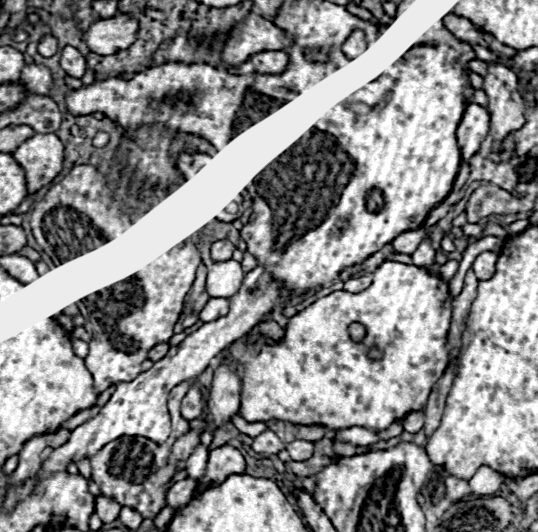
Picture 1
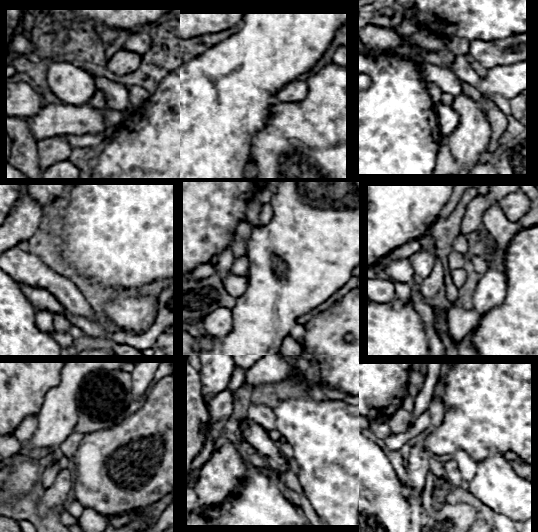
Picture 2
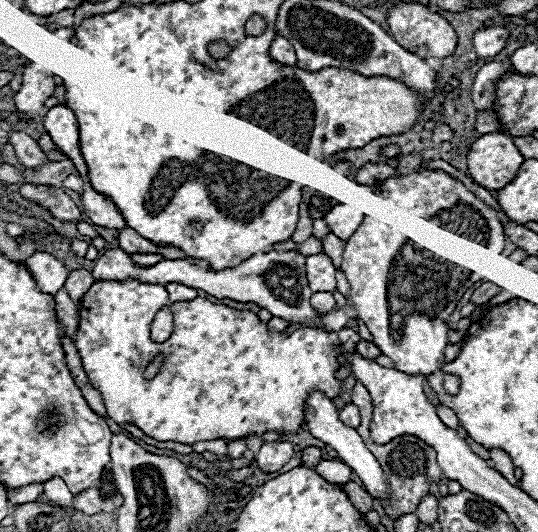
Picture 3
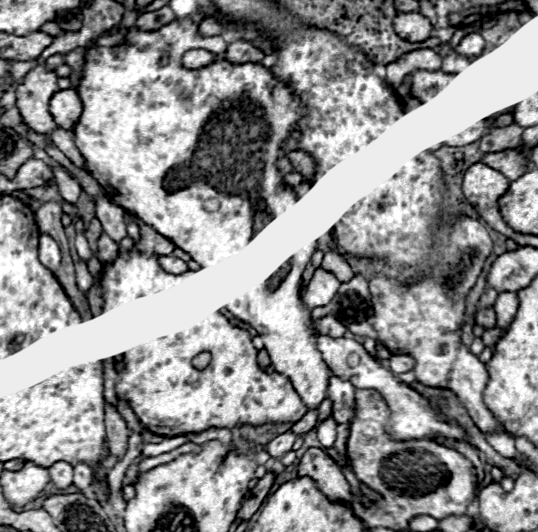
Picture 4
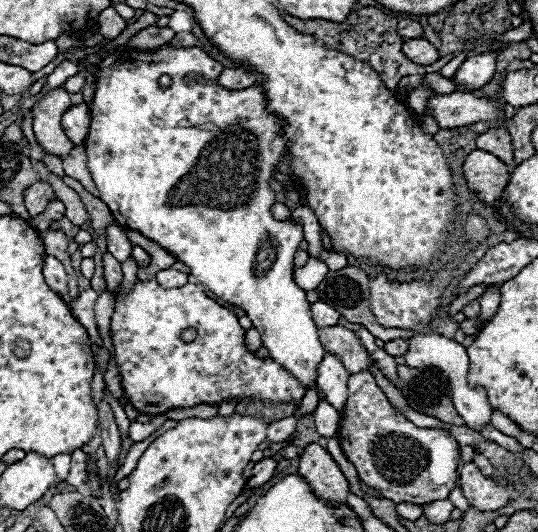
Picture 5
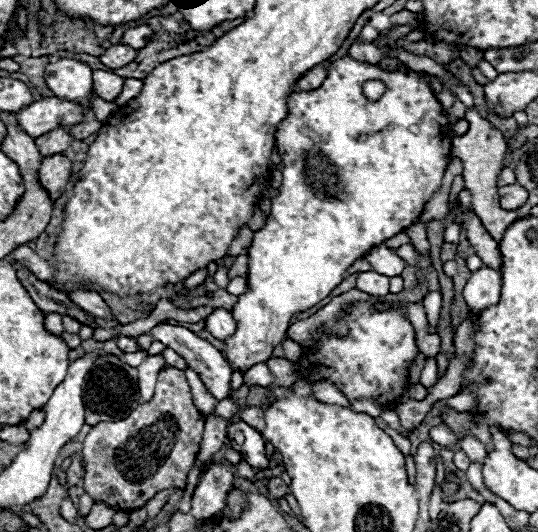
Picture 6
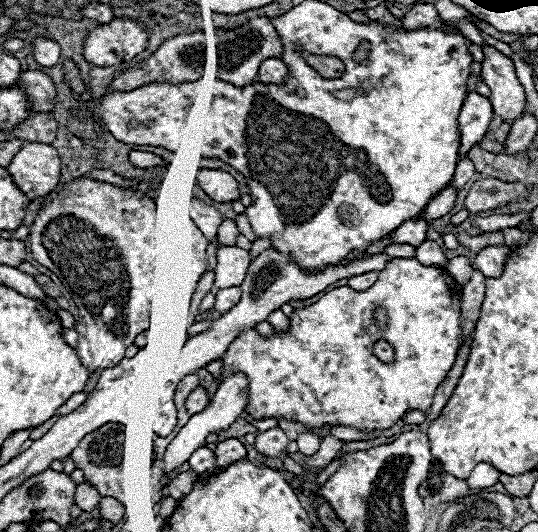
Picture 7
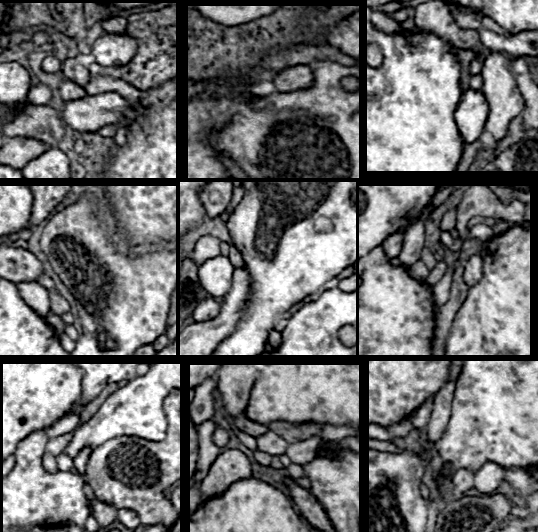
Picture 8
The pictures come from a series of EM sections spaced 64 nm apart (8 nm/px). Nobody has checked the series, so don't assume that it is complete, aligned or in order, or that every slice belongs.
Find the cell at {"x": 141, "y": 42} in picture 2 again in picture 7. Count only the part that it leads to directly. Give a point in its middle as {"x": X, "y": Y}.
{"x": 103, "y": 14}

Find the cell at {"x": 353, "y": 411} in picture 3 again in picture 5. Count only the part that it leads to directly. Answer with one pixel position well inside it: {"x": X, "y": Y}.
{"x": 331, "y": 379}

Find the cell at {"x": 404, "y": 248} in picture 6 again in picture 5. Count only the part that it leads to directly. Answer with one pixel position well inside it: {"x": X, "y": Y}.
{"x": 118, "y": 246}

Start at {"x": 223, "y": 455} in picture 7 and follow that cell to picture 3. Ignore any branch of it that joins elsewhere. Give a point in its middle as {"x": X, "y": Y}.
{"x": 311, "y": 455}

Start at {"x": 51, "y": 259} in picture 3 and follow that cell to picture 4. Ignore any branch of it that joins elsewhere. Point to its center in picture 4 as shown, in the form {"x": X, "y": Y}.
{"x": 48, "y": 255}

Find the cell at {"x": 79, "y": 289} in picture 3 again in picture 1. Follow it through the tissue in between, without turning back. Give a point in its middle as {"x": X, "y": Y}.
{"x": 448, "y": 271}

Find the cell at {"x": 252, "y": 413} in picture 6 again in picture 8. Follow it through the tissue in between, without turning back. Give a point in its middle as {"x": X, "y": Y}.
{"x": 270, "y": 443}

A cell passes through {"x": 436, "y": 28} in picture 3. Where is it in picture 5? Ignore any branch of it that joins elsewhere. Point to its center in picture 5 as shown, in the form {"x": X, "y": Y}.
{"x": 418, "y": 51}

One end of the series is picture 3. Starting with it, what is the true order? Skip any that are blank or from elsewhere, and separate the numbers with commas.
3, 7, 1, 8, 4, 5, 2, 6

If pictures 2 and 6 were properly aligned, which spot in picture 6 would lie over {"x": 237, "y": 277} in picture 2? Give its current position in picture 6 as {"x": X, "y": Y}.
{"x": 234, "y": 273}

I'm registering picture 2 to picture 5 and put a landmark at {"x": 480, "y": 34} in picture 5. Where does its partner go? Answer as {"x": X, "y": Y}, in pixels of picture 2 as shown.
{"x": 63, "y": 44}

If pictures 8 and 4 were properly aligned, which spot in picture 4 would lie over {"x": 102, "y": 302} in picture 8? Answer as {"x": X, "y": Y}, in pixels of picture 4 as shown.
{"x": 442, "y": 308}

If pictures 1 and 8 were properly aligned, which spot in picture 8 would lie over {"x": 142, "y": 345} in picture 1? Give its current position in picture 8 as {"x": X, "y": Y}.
{"x": 131, "y": 343}

